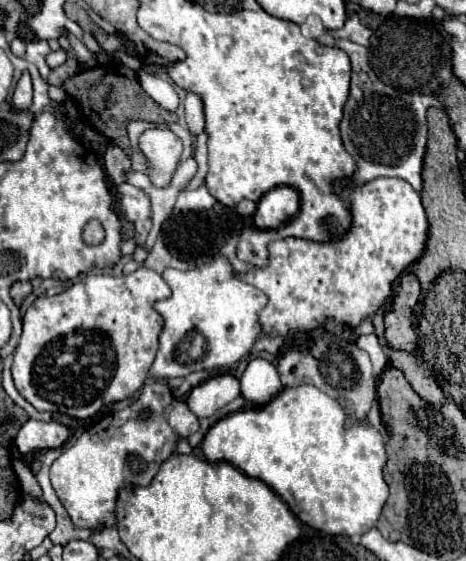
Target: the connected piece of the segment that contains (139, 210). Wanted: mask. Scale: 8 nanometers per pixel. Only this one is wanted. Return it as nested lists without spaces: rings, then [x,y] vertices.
[[[128,182],[116,186],[116,210],[128,222],[134,224],[134,240],[138,246],[146,244],[152,226],[152,202],[142,188]]]

